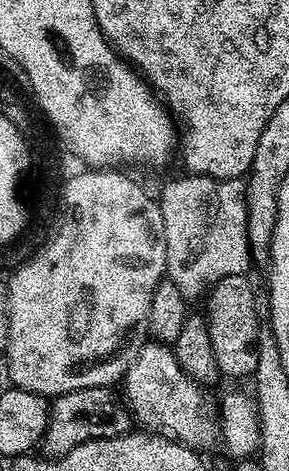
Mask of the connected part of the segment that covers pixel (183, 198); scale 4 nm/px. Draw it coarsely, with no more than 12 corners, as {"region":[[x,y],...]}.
{"region":[[245,182],[158,193],[167,280],[195,299],[247,274]]}

